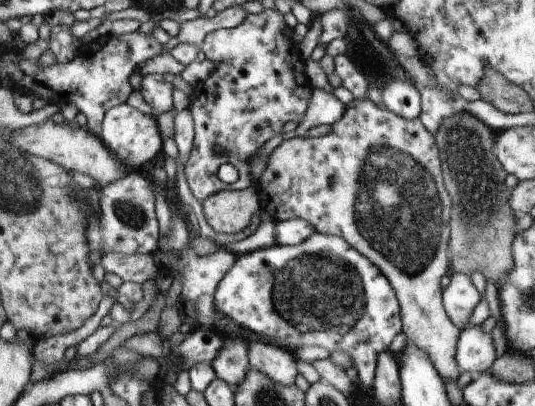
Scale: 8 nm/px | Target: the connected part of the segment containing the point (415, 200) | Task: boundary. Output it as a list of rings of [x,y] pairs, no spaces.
[[[357,100],[349,103],[345,116],[333,125],[333,132],[327,136],[320,137],[293,137],[282,142],[279,148],[269,157],[269,164],[267,170],[263,172],[261,180],[258,183],[259,202],[261,202],[261,211],[267,211],[267,214],[277,222],[287,222],[293,219],[303,219],[310,222],[317,230],[317,233],[327,235],[339,236],[346,239],[351,246],[355,247],[361,254],[367,256],[374,262],[390,279],[391,284],[397,291],[400,305],[402,306],[403,332],[405,332],[409,339],[417,346],[422,347],[431,355],[431,360],[438,367],[439,374],[442,374],[444,382],[451,382],[457,380],[461,374],[461,368],[458,364],[458,342],[459,337],[462,336],[462,330],[455,324],[454,319],[446,311],[446,305],[443,302],[443,276],[451,275],[451,261],[450,261],[450,236],[452,233],[452,216],[451,212],[454,209],[454,202],[452,201],[450,191],[447,190],[444,179],[444,170],[442,167],[442,154],[440,153],[438,142],[434,134],[427,130],[423,124],[422,118],[415,118],[415,120],[407,120],[392,110],[381,108],[377,106],[373,100]]]

